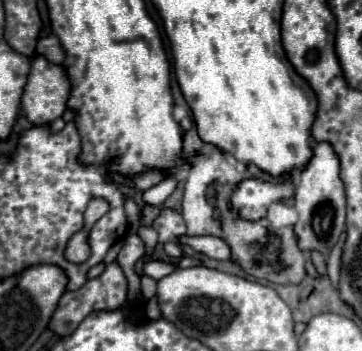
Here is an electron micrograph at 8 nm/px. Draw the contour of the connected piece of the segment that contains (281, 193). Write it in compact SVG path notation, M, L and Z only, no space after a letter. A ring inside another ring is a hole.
M250 179L238 185L232 193L232 205L240 213L240 217L256 221L266 215L270 203L286 199L292 195L292 179L280 185L264 183L260 179Z

